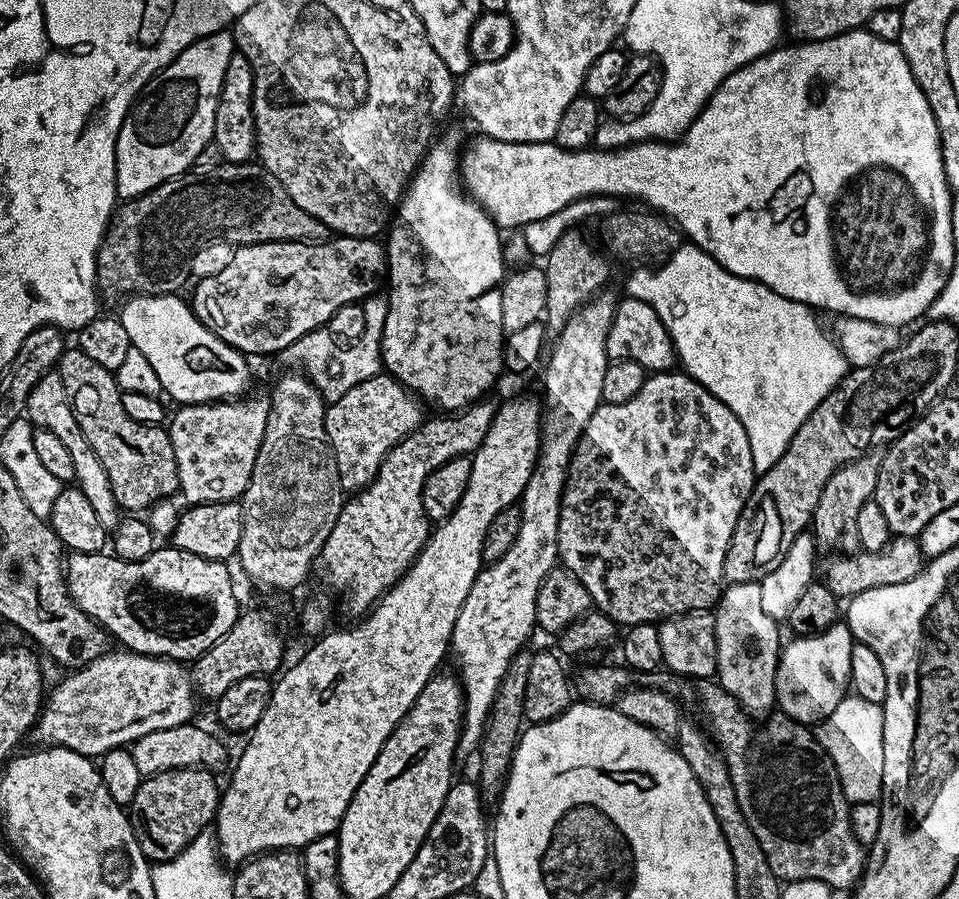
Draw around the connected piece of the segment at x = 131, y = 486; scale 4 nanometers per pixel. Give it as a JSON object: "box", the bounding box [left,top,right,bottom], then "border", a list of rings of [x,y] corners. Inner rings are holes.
{"box":[58,346,179,514],"border":[[[78,346],[65,347],[60,355],[58,371],[62,378],[62,386],[66,386],[66,398],[70,402],[70,410],[74,410],[74,418],[78,426],[82,426],[82,434],[86,434],[86,442],[90,442],[90,450],[98,456],[106,475],[110,480],[110,489],[121,509],[132,514],[140,514],[151,509],[153,504],[165,498],[172,498],[179,493],[178,462],[174,458],[174,446],[170,442],[167,431],[155,424],[139,424],[126,414],[126,406],[122,406],[122,392],[113,372],[106,366],[98,366],[94,358],[82,354]]]}

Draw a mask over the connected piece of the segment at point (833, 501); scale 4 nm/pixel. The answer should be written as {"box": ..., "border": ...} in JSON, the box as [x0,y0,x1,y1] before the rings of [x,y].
{"box":[810,451,883,554],"border":[[[883,451],[868,452],[862,458],[842,466],[830,478],[830,482],[826,482],[822,490],[822,498],[818,498],[818,506],[814,510],[810,525],[817,545],[823,551],[825,548],[828,551],[826,553],[849,554],[855,553],[860,548],[858,514],[861,513],[862,506],[866,506],[866,502],[876,495],[880,463],[883,457]]]}

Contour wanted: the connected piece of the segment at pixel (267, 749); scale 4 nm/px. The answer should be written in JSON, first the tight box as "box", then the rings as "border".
{"box":[214,396,542,866],"border":[[[516,396],[513,400],[506,401],[505,404],[501,403],[497,407],[494,422],[490,422],[490,430],[486,430],[486,438],[482,438],[482,446],[478,446],[478,450],[471,453],[470,482],[466,482],[466,494],[462,494],[462,502],[456,507],[452,517],[443,521],[437,527],[440,528],[437,532],[435,529],[429,535],[428,543],[418,553],[416,561],[404,571],[403,578],[372,605],[367,615],[357,619],[353,628],[344,628],[341,632],[325,631],[313,643],[317,644],[297,664],[290,665],[291,663],[289,663],[279,673],[280,681],[277,679],[273,683],[270,702],[266,706],[266,714],[262,714],[262,718],[258,718],[258,726],[254,726],[247,737],[248,745],[245,746],[244,753],[237,758],[236,769],[233,770],[228,784],[226,780],[226,787],[220,798],[220,805],[214,821],[214,835],[221,861],[227,862],[229,865],[233,864],[232,866],[239,866],[251,860],[253,856],[259,856],[265,852],[302,850],[310,842],[314,842],[314,838],[331,836],[339,829],[342,818],[346,814],[362,778],[366,778],[370,766],[374,766],[374,758],[378,758],[386,738],[390,738],[390,734],[396,729],[398,722],[412,709],[414,698],[418,698],[418,694],[422,694],[422,686],[426,686],[426,682],[431,676],[437,675],[439,668],[436,667],[443,662],[444,655],[446,657],[449,655],[454,622],[458,622],[462,602],[466,602],[466,594],[470,594],[470,586],[474,586],[474,578],[480,573],[482,567],[480,555],[482,554],[482,542],[486,538],[486,526],[490,526],[490,522],[494,522],[494,514],[498,514],[498,510],[506,510],[519,501],[520,495],[526,490],[526,482],[530,482],[530,474],[536,468],[536,459],[540,449],[541,419],[542,404],[537,397],[535,400],[532,396]]]}

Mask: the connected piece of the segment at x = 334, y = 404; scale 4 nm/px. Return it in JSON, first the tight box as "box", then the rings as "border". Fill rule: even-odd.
{"box":[324,374,426,494],"border":[[[381,374],[374,378],[366,378],[366,382],[358,382],[358,386],[346,390],[342,398],[331,401],[324,410],[324,429],[328,440],[334,450],[334,458],[338,462],[338,474],[340,475],[340,487],[345,493],[356,494],[361,488],[367,488],[368,483],[380,472],[382,462],[386,454],[398,442],[402,442],[411,432],[420,427],[426,419],[425,405],[404,385],[387,374]]]}

